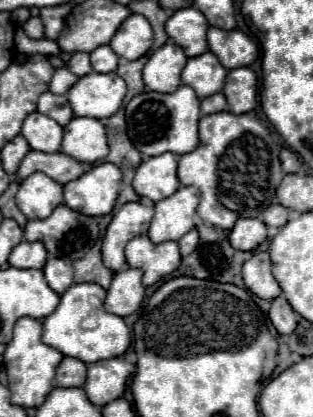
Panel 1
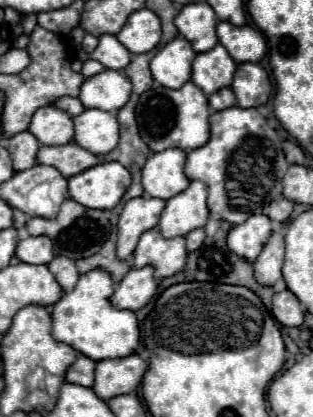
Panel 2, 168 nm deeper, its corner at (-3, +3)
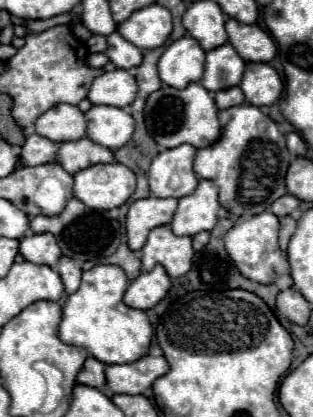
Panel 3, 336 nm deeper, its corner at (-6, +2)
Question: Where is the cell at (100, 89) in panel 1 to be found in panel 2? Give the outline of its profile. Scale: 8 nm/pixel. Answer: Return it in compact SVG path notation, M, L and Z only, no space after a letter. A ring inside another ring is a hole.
M103 70L87 78L81 86L79 100L85 108L99 108L99 110L119 110L127 104L131 96L131 84L125 72L121 70Z

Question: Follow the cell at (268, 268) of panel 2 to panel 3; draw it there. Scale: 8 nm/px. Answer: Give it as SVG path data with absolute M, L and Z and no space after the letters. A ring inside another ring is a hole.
M292 215L282 217L280 219L280 249L282 251L286 251L288 241L290 241L290 237L292 237L294 231L296 231L296 219Z

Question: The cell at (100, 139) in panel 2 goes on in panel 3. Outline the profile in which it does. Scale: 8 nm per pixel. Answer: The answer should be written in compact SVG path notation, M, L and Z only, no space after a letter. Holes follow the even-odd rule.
M94 105L86 113L88 137L112 151L126 145L134 133L134 119L126 109Z

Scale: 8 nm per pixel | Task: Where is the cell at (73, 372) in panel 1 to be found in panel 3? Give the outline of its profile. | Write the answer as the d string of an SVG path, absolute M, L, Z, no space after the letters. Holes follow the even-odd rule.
M88 357L86 363L84 363L84 369L78 373L76 381L82 383L82 385L100 389L100 387L106 383L104 369L106 369L106 365L104 365L102 361L98 361L98 359L94 359L94 357Z

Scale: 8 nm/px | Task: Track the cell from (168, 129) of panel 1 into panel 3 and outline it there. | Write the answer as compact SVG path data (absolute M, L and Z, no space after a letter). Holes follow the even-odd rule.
M190 83L186 89L174 89L170 85L162 85L156 93L152 93L144 107L144 119L148 133L160 147L178 147L182 143L190 143L196 149L212 145L220 137L218 109L214 97L200 83Z

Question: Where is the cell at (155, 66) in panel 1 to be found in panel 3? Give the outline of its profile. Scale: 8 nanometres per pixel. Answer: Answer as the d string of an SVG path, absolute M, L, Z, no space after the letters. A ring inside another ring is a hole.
M184 35L182 39L170 43L164 55L160 57L160 79L174 89L184 89L186 85L202 79L204 63L206 51L194 37Z

